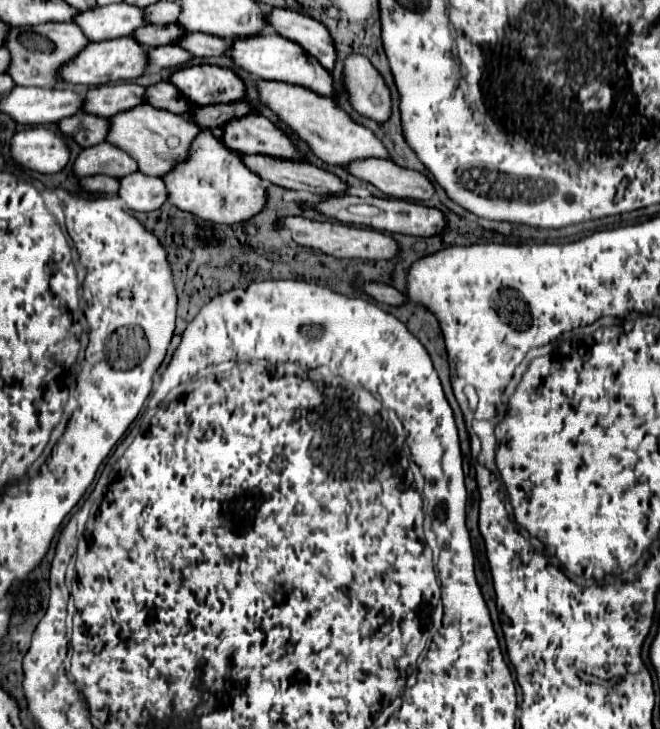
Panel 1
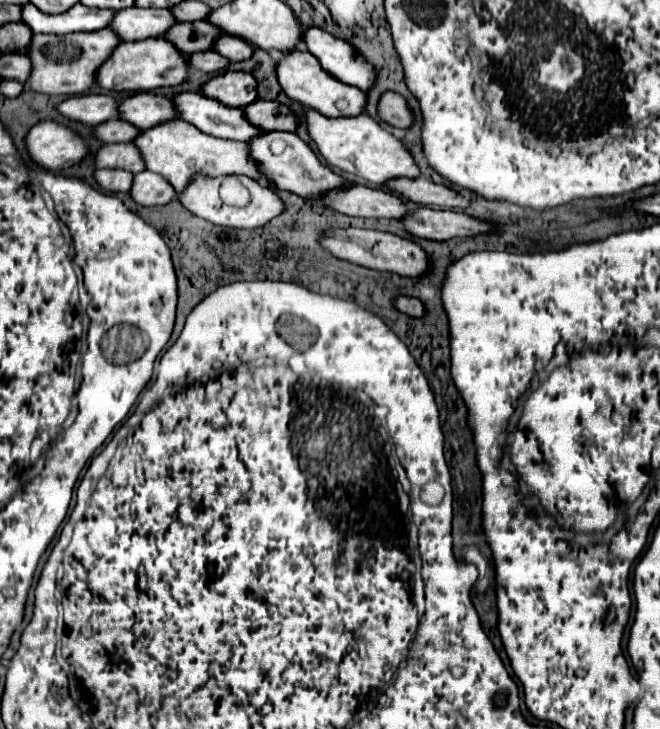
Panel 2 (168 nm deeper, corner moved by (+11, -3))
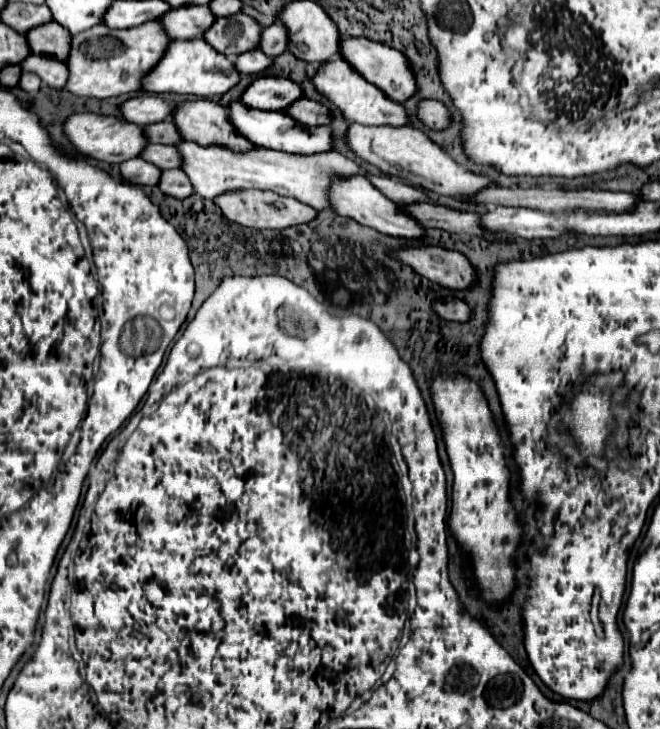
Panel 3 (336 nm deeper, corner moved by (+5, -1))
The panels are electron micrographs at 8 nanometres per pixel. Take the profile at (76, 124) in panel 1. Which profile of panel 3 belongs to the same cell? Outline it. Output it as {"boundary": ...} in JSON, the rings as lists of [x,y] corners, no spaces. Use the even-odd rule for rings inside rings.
{"boundary":[[[171,120],[155,122],[153,126],[143,126],[145,140],[151,144],[175,144],[181,140],[175,124]]]}

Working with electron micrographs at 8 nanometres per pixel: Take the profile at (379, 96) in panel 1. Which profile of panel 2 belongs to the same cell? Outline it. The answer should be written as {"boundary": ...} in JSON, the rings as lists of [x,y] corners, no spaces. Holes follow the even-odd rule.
{"boundary":[[[387,92],[381,96],[379,114],[385,122],[389,122],[395,128],[411,128],[415,122],[415,116],[409,110],[407,100],[395,92]]]}

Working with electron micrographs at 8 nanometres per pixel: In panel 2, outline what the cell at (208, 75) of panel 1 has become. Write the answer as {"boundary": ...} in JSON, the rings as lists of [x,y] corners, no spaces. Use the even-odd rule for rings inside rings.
{"boundary":[[[225,72],[203,86],[203,94],[227,106],[245,108],[257,100],[257,80],[247,72]]]}

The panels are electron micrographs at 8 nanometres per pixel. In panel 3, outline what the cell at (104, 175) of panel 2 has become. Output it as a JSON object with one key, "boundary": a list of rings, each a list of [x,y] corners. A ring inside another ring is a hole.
{"boundary":[[[131,158],[121,162],[121,176],[129,184],[135,186],[155,186],[159,182],[161,170],[149,162],[143,162],[141,158]]]}

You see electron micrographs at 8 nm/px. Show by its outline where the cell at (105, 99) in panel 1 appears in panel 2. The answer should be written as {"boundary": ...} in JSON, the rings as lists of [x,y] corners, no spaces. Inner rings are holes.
{"boundary":[[[139,92],[123,100],[121,118],[131,120],[131,124],[139,124],[139,128],[145,130],[145,128],[153,128],[179,118],[179,112],[171,98],[157,96],[153,92]]]}

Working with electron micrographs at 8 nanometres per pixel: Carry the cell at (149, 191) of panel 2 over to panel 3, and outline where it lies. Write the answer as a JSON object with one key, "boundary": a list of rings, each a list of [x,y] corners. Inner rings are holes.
{"boundary":[[[163,170],[161,172],[161,182],[157,186],[163,194],[167,194],[171,198],[177,198],[177,200],[187,198],[193,192],[189,178],[181,170]]]}

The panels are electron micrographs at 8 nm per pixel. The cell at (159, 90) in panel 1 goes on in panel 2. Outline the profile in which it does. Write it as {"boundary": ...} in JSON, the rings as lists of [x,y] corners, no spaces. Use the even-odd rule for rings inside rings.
{"boundary":[[[181,92],[173,100],[175,104],[179,104],[179,112],[183,112],[183,120],[195,124],[201,132],[207,132],[211,136],[249,142],[265,134],[265,130],[253,126],[245,118],[245,112],[241,108],[231,108],[221,104],[219,100],[193,92]]]}

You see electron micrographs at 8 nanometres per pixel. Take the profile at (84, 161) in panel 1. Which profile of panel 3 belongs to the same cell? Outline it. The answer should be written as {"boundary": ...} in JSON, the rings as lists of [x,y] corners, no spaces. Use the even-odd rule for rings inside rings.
{"boundary":[[[147,144],[145,150],[141,152],[141,158],[145,162],[153,162],[153,166],[167,170],[167,168],[179,168],[181,158],[179,152],[173,146],[163,146],[163,144]]]}

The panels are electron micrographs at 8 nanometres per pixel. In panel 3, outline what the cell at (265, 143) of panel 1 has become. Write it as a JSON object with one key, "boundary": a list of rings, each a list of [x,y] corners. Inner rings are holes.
{"boundary":[[[351,174],[345,180],[343,178],[333,178],[333,182],[329,186],[329,206],[339,216],[353,218],[359,224],[375,228],[375,230],[379,230],[383,234],[389,234],[389,236],[421,238],[425,234],[425,230],[407,212],[399,210],[397,204],[393,204],[389,198],[385,198],[385,194],[381,196],[381,190],[377,190],[377,186],[373,186],[369,182],[369,178],[365,178],[361,174]]]}

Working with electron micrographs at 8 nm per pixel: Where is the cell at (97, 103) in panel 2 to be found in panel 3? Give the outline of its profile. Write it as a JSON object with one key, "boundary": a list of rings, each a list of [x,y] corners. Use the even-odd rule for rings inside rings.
{"boundary":[[[139,94],[135,98],[125,100],[119,106],[119,116],[125,118],[127,122],[137,122],[139,126],[145,126],[145,124],[169,120],[171,110],[173,110],[173,104],[163,100],[161,96]]]}

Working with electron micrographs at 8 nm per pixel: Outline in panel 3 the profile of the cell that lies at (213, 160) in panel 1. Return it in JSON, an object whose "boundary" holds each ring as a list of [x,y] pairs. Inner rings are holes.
{"boundary":[[[229,190],[229,194],[219,194],[217,198],[213,198],[215,206],[221,208],[223,216],[231,222],[237,222],[241,226],[249,226],[255,230],[281,230],[281,228],[289,228],[295,224],[305,224],[311,222],[317,216],[317,210],[313,210],[311,206],[295,200],[295,198],[285,198],[279,196],[271,190]]]}

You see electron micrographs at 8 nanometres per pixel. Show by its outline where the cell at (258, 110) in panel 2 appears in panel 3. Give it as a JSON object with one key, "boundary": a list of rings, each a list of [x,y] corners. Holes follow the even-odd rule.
{"boundary":[[[299,98],[297,102],[293,102],[293,106],[285,110],[285,114],[291,114],[291,118],[295,122],[301,122],[303,126],[323,126],[331,122],[329,110],[323,104],[307,98]]]}

